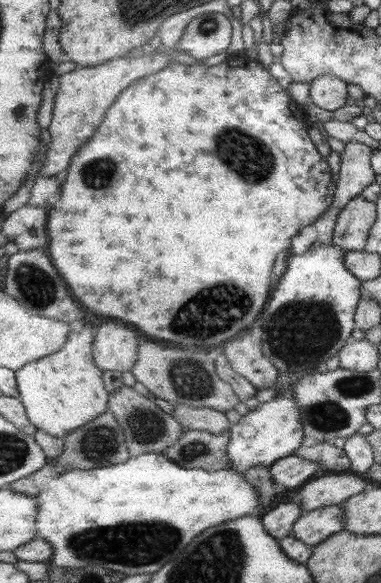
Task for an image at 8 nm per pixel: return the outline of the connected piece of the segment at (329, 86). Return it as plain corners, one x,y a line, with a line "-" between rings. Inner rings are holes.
322,74
311,79
308,84
310,102
323,111
337,110
345,104
346,84
337,77

